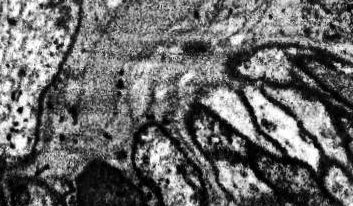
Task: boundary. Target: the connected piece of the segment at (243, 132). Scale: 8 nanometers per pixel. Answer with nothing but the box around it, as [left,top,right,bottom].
[199,84,287,160]

